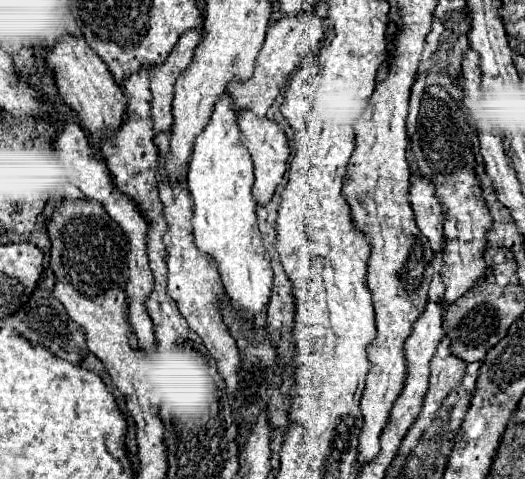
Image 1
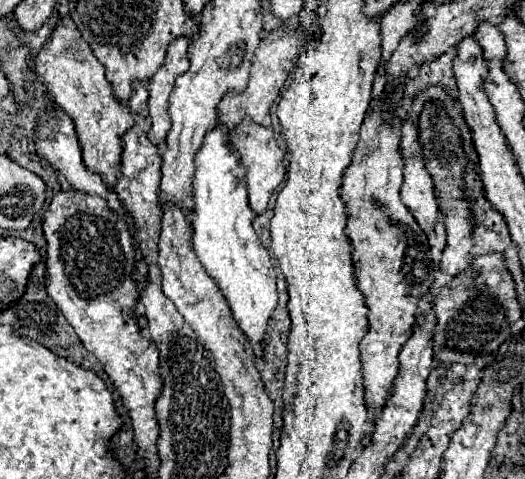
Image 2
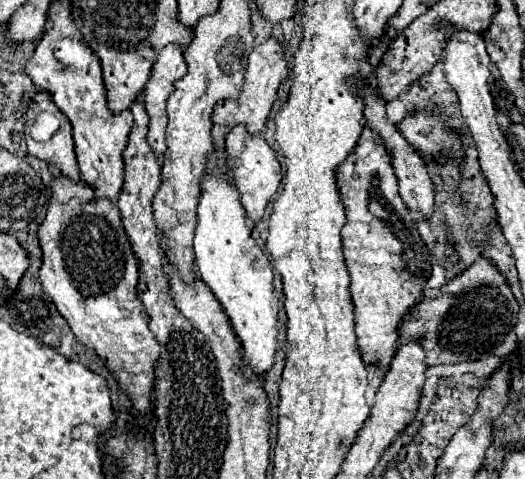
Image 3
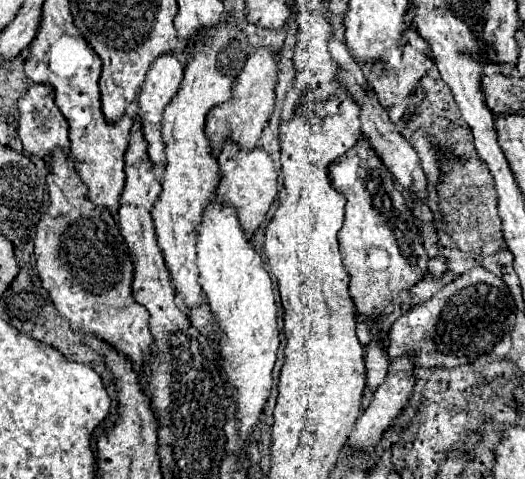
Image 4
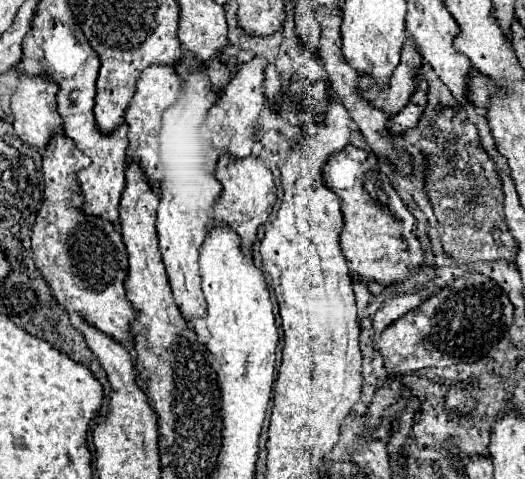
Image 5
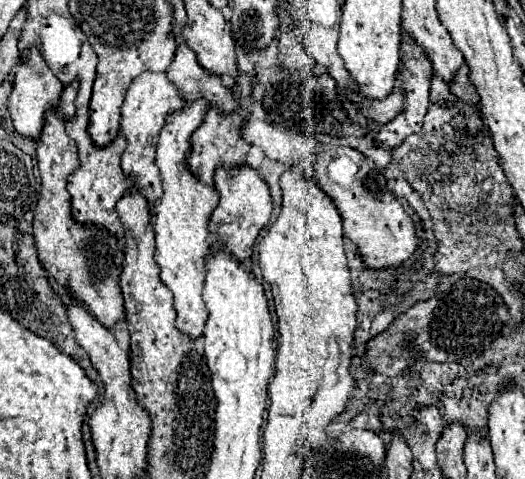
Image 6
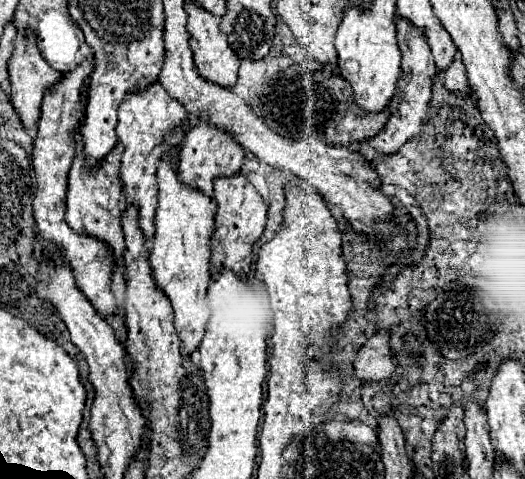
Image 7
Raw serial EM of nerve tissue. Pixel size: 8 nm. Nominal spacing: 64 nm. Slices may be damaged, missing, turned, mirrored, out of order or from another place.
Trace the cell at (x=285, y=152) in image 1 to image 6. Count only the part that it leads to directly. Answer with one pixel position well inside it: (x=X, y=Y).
(x=246, y=205)

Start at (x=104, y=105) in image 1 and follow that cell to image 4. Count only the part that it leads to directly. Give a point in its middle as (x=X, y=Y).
(x=58, y=56)

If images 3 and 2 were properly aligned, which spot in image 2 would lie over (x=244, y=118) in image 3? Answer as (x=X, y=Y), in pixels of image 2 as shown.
(x=244, y=118)

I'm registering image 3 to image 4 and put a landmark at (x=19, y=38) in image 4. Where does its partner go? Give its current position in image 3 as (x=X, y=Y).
(x=19, y=38)

